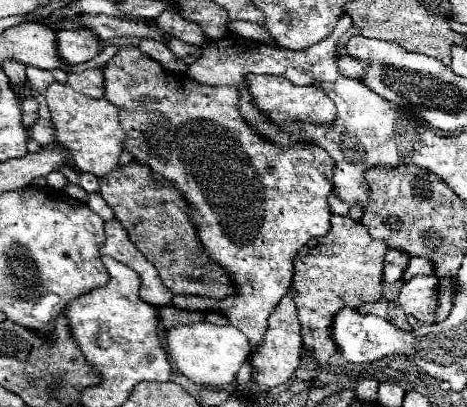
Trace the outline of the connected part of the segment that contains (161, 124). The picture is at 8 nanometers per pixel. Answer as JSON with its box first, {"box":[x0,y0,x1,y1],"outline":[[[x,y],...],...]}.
{"box":[103,47,335,349],"outline":[[[121,47],[117,55],[105,65],[103,69],[103,77],[105,77],[105,99],[111,101],[115,107],[127,111],[127,113],[119,113],[121,119],[121,127],[125,129],[127,137],[125,137],[125,149],[141,163],[147,163],[153,171],[153,175],[157,179],[165,179],[169,183],[173,183],[177,187],[177,191],[181,191],[181,195],[185,197],[185,201],[189,201],[191,207],[191,219],[197,227],[199,239],[203,243],[203,247],[209,251],[209,255],[225,265],[225,269],[229,271],[229,275],[233,277],[237,295],[225,299],[225,301],[213,301],[209,297],[199,297],[199,295],[177,295],[173,297],[173,305],[179,309],[189,309],[189,311],[221,311],[229,323],[233,327],[237,327],[241,333],[245,333],[245,337],[249,339],[249,343],[253,345],[253,349],[263,341],[265,329],[267,329],[267,319],[273,313],[273,309],[277,307],[279,299],[289,291],[289,281],[293,279],[293,257],[297,255],[297,251],[313,237],[321,237],[329,231],[329,219],[331,219],[331,209],[327,205],[327,197],[333,189],[333,169],[335,169],[335,161],[329,157],[329,153],[313,143],[295,143],[289,147],[283,145],[275,145],[271,141],[267,141],[265,137],[257,137],[257,131],[241,117],[241,113],[237,111],[237,103],[239,103],[239,91],[231,85],[223,85],[223,87],[211,87],[211,85],[201,85],[195,79],[191,79],[185,73],[167,73],[155,59],[151,59],[149,55],[145,55],[139,47]]]}

